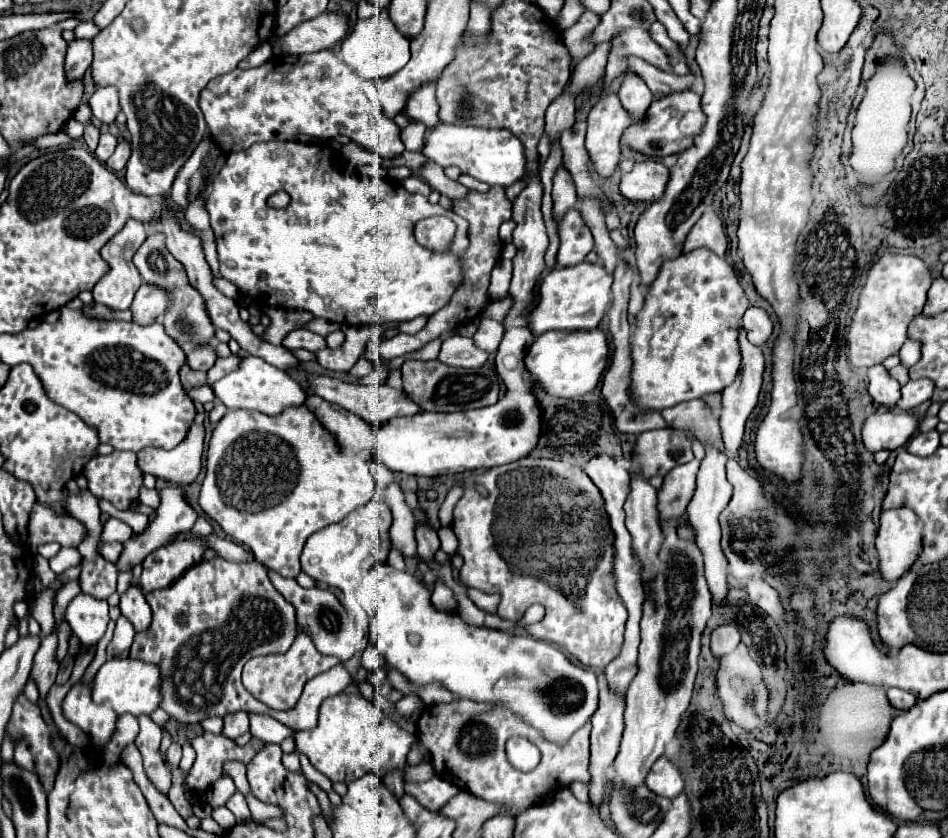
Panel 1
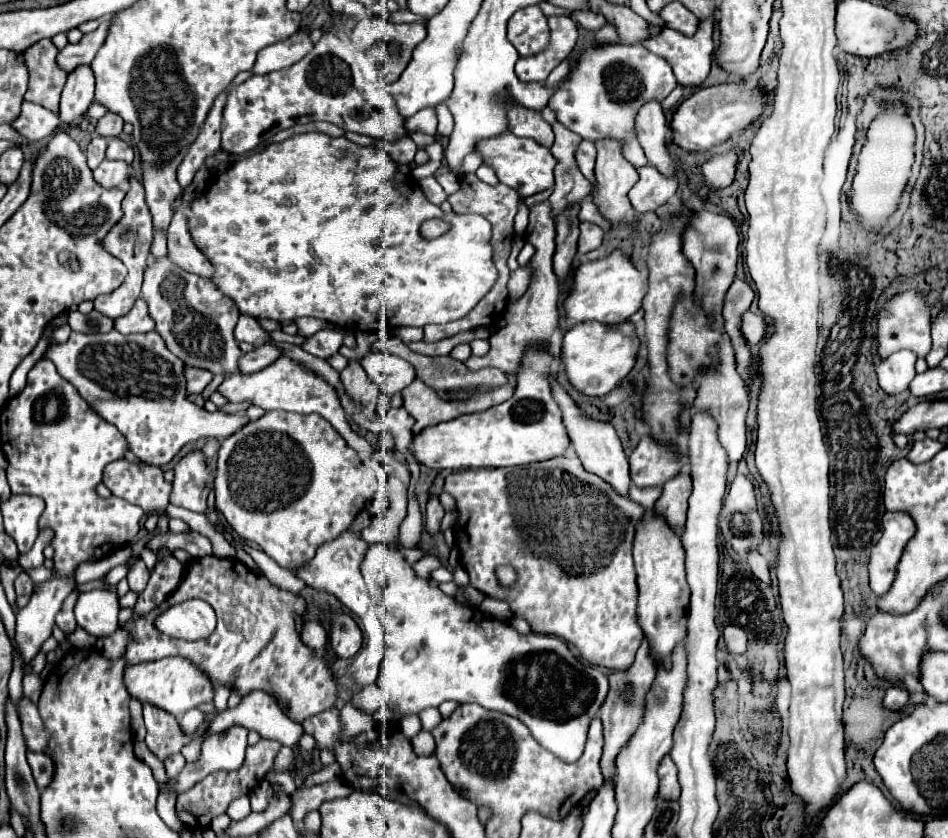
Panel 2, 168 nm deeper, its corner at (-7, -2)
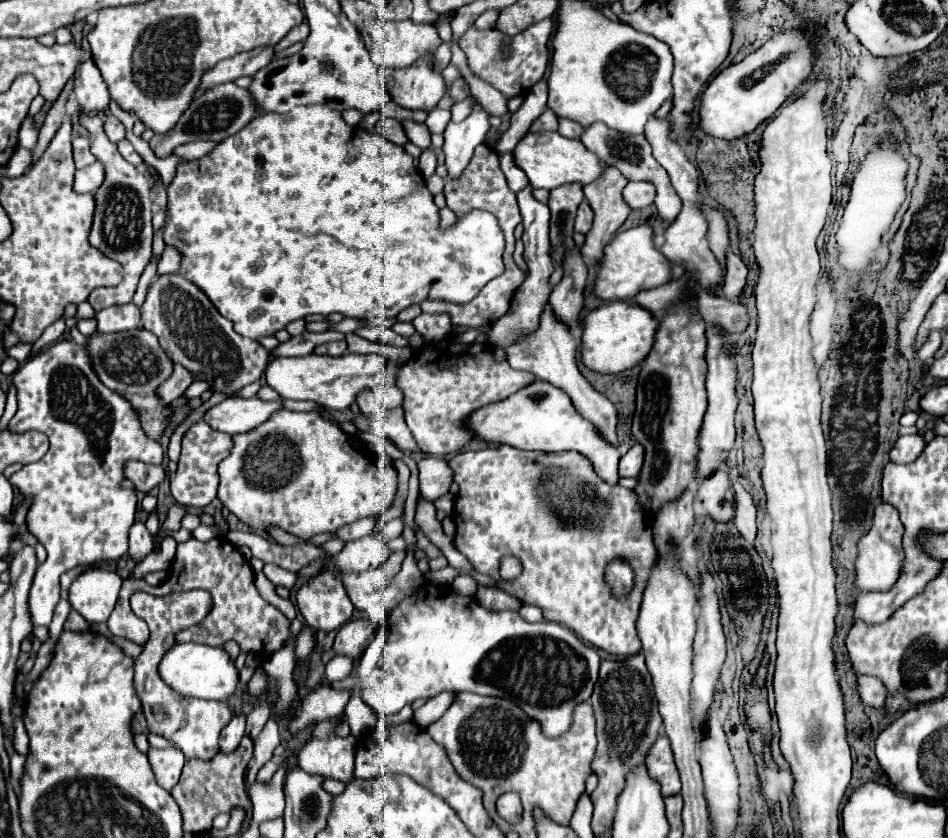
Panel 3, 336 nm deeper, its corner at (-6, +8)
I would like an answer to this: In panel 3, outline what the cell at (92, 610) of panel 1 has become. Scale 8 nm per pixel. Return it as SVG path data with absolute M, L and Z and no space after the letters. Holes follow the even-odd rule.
M90 567L72 581L68 601L88 623L102 623L116 605L120 585L122 577L116 571Z

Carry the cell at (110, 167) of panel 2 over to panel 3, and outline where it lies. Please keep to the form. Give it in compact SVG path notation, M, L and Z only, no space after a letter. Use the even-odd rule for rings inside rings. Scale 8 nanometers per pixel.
M96 161L96 163L76 171L76 175L74 175L74 191L76 193L96 191L102 181L104 181L104 167L102 167L102 163Z

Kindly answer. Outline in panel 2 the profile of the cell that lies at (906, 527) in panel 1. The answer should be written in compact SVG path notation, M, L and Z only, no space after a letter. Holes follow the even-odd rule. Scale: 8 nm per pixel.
M909 513L883 515L883 535L871 549L871 561L869 561L871 589L877 597L885 595L891 589L901 553L915 531L917 527Z

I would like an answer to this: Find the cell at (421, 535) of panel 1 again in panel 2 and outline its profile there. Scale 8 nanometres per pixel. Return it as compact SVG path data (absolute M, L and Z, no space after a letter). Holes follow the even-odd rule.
M429 499L427 511L425 511L425 531L429 535L435 535L441 531L441 519L445 515L445 509L441 507L439 499Z

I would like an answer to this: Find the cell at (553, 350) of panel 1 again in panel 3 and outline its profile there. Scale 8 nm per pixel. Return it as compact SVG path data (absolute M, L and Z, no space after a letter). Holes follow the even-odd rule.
M624 299L608 301L584 317L582 361L598 373L622 373L632 369L650 353L658 327L660 319L656 319L650 311L644 311L638 303Z

